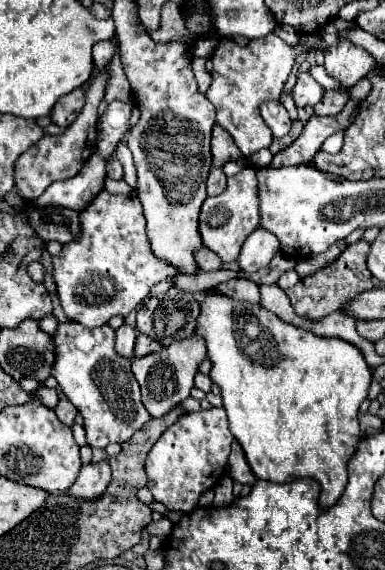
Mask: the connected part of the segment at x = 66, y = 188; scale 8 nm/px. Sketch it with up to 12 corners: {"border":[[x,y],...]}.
{"border":[[94,152],[80,174],[54,182],[28,208],[82,212],[104,188],[106,164]]}

